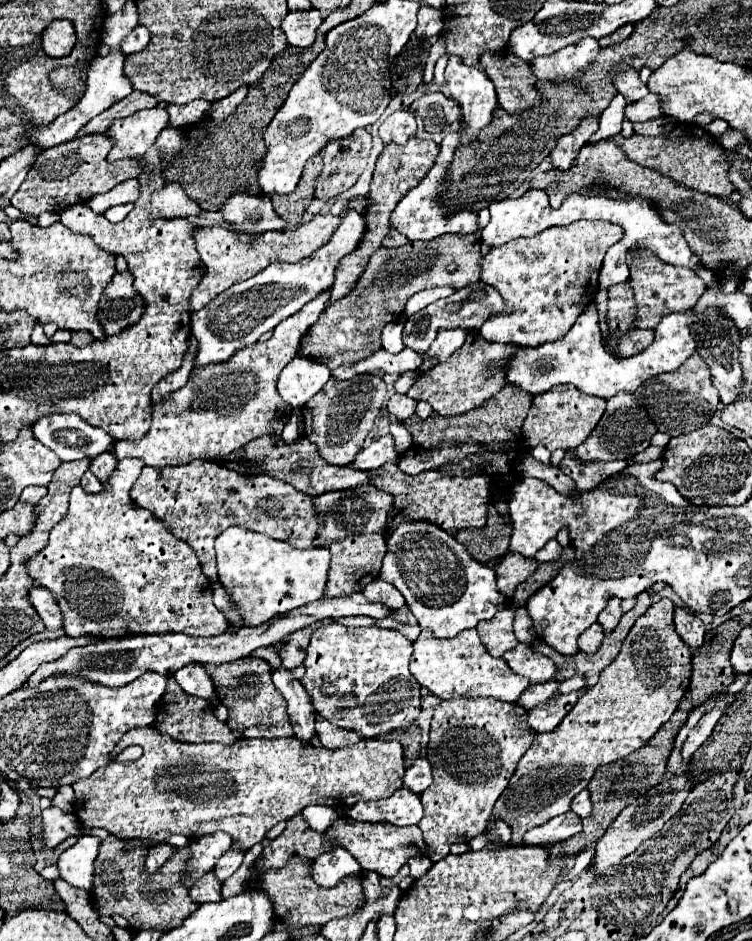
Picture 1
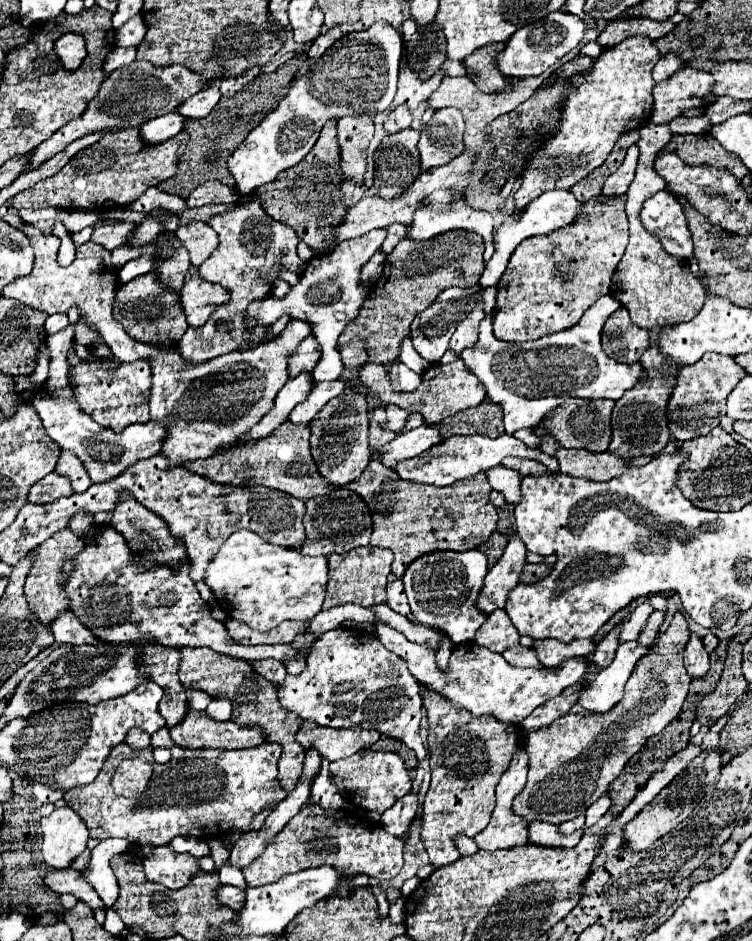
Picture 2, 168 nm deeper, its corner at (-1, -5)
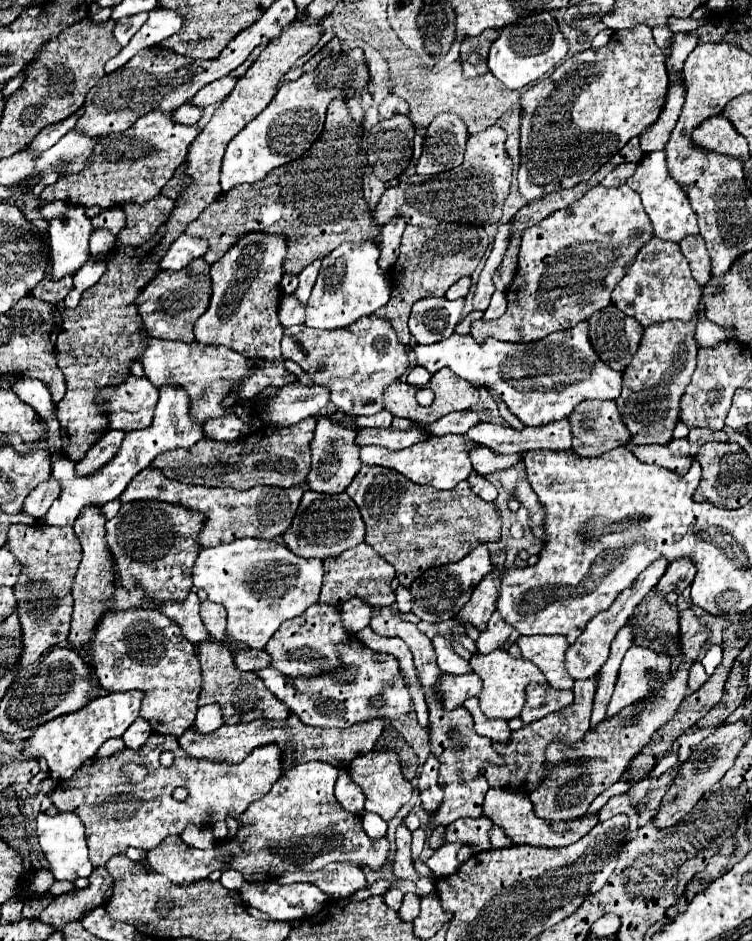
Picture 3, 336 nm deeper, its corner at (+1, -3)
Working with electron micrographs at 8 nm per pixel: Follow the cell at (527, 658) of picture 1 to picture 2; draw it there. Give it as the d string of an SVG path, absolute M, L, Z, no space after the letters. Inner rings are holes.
M511 647L507 651L503 651L503 657L513 665L513 667L541 667L541 663L535 657L535 651L531 647Z

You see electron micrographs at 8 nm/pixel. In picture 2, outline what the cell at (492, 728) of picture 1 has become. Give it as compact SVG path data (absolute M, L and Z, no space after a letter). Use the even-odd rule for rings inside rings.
M427 691L427 695L423 697L423 705L427 709L427 719L429 719L427 749L431 761L431 787L423 801L423 843L429 853L431 865L441 867L461 857L453 843L453 837L457 833L475 837L489 823L495 807L495 787L503 771L509 769L513 755L523 747L525 735L517 731L517 725L501 723L491 715L473 717L469 715L469 711L457 711L453 703L447 703L447 699L441 699L441 695L433 695L431 691Z

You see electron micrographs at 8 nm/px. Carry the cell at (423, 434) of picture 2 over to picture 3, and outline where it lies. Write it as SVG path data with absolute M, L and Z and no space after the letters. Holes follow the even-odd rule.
M455 411L455 413L449 413L445 417L441 417L439 421L433 421L431 425L425 427L425 433L435 437L435 435L447 435L447 433L467 433L469 427L477 425L481 419L475 411Z

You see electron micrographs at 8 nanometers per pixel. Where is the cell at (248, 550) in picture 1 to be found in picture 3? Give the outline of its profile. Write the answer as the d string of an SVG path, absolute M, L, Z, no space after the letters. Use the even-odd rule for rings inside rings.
M239 539L239 541L231 541L231 543L223 543L223 545L211 547L211 549L201 549L201 553L197 555L195 567L193 567L193 583L195 583L195 587L205 589L209 601L221 603L221 605L227 609L227 633L229 633L229 641L231 641L231 637L233 637L235 641L239 641L239 643L247 643L247 645L251 645L253 649L263 649L265 643L269 641L269 637L279 629L279 625L281 625L283 621L301 615L307 607L311 607L313 603L319 601L319 591L321 591L321 583L323 583L323 561L321 561L321 559L303 559L303 557L297 557L295 553L291 553L285 545L281 545L281 543L277 543L277 541Z

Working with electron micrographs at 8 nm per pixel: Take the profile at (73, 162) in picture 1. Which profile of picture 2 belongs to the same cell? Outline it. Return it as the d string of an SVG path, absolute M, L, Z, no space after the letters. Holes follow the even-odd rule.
M137 127L117 129L105 133L99 143L79 151L57 175L39 181L33 189L27 189L13 197L15 209L113 209L127 207L137 201L149 187L155 187L177 173L179 159L177 149L181 141L167 139L155 147L141 147L141 135Z

